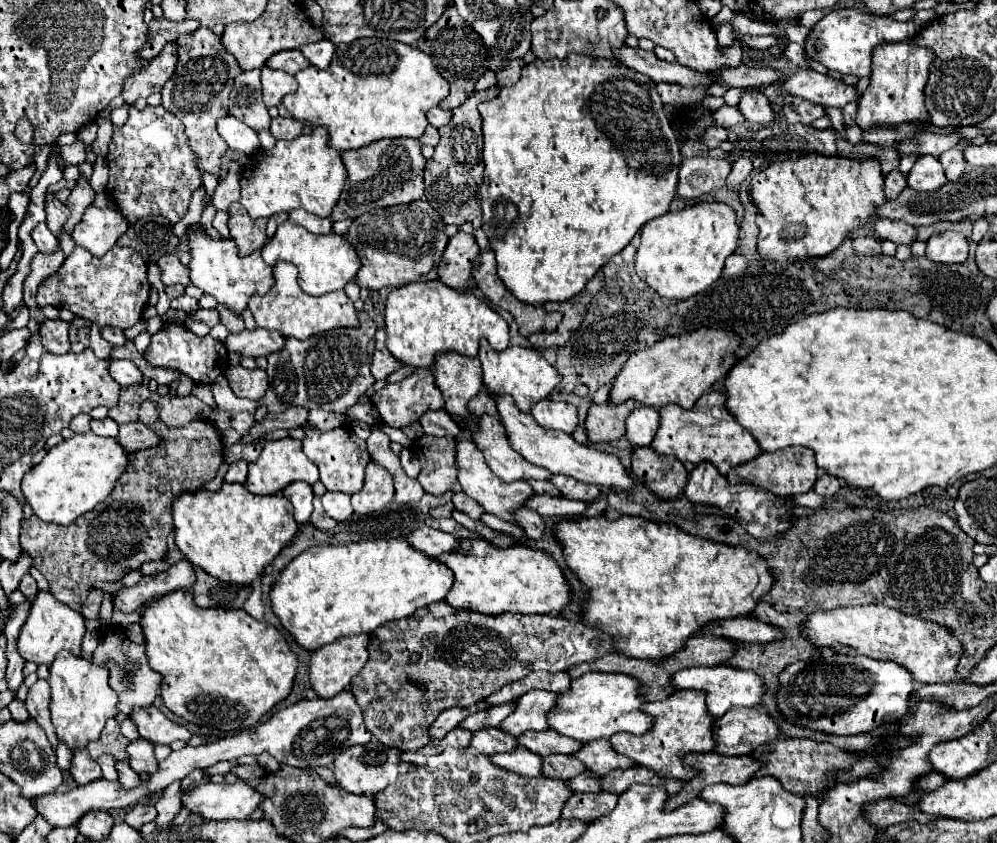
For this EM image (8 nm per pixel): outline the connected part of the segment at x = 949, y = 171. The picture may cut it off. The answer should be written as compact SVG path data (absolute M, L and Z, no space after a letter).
M961 140L957 146L953 146L951 150L943 152L939 156L939 162L943 164L945 168L945 174L947 174L947 180L957 180L961 174L963 174L963 168L965 168L965 158L963 158L963 148L967 146L967 140Z

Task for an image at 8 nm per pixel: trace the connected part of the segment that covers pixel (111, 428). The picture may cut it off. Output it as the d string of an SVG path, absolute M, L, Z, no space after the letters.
M103 418L103 420L91 420L91 430L97 436L105 436L105 438L115 438L117 436L117 422L113 422L111 418Z

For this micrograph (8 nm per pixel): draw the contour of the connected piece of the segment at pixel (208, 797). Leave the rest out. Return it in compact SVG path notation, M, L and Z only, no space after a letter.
M245 782L239 784L197 784L183 792L183 808L201 816L203 820L245 820L261 802L257 794Z

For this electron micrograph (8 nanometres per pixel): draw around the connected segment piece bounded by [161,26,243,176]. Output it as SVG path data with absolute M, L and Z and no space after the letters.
M201 26L193 34L181 34L177 38L177 46L177 76L173 74L173 78L163 86L163 108L185 124L185 134L189 138L191 152L197 156L199 168L217 176L217 164L221 164L221 154L227 150L227 146L225 140L215 132L215 122L227 114L229 90L233 88L235 76L243 70L221 46L221 38L209 28Z

